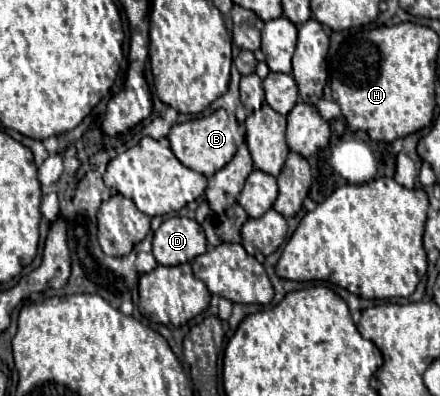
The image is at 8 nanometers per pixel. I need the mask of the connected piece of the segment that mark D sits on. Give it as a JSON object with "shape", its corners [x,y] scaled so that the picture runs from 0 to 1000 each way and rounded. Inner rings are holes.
{"shape":[[[386,548],[350,588],[345,644],[364,669],[414,669],[468,634],[459,573],[427,548]]]}

